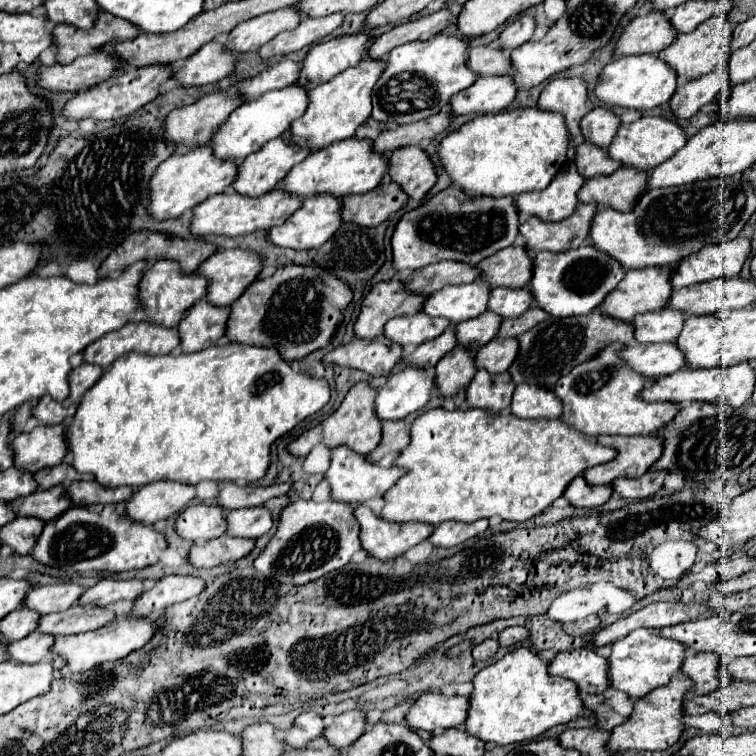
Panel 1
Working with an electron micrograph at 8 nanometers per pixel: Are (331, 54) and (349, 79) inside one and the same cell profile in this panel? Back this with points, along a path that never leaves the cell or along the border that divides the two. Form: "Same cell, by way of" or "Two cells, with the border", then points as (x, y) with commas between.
Two cells, with the border (308, 91), (316, 88), (321, 83), (329, 82), (336, 74), (354, 67), (365, 59)

